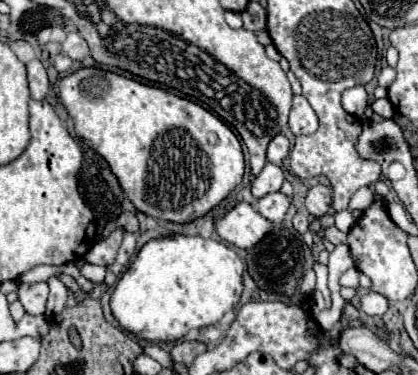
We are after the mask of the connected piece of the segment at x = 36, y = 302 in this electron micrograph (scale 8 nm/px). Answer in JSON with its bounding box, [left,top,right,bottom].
[17,282,49,316]

